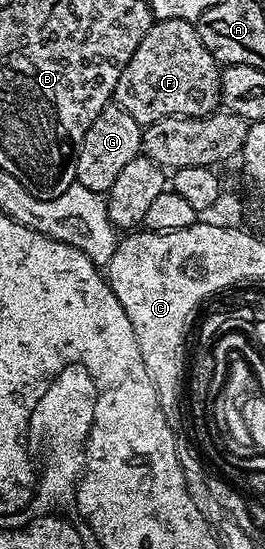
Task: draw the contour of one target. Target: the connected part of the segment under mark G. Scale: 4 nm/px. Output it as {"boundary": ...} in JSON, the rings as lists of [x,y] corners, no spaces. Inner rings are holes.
{"boundary":[[[118,104],[104,106],[100,115],[96,115],[92,127],[88,127],[82,146],[78,148],[77,184],[88,187],[88,191],[96,191],[103,195],[109,193],[120,171],[124,171],[124,167],[128,167],[128,163],[132,163],[132,159],[136,159],[142,153],[142,131],[143,126]]]}

